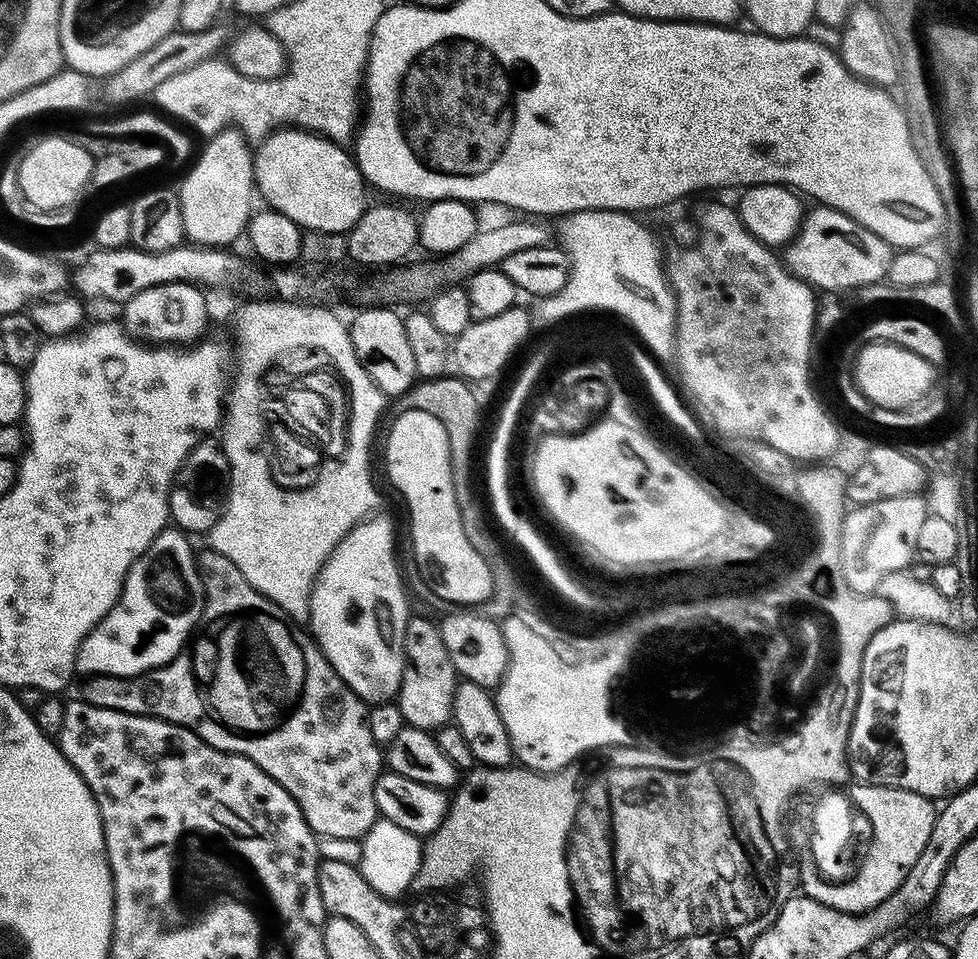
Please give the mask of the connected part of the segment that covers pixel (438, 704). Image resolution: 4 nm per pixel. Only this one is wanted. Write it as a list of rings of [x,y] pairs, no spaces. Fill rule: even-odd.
[[[409,615],[404,631],[404,673],[398,693],[405,725],[432,732],[449,723],[452,720],[457,683],[454,662],[450,662],[450,654],[446,654],[439,623],[435,619],[427,620],[424,616]]]

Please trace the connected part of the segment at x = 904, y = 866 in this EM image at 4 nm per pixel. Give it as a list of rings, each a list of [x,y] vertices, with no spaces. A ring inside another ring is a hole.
[[[859,782],[851,783],[848,789],[850,802],[864,814],[870,824],[870,842],[862,862],[845,881],[844,886],[854,890],[858,896],[847,896],[844,892],[830,892],[836,888],[833,881],[823,879],[811,863],[806,862],[800,872],[801,893],[832,909],[860,915],[885,901],[901,885],[910,867],[918,860],[930,840],[936,821],[937,805],[927,796],[901,788],[870,786]]]

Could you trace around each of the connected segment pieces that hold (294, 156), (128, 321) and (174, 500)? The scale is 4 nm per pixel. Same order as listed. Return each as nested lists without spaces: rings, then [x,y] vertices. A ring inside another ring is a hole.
[[[285,126],[259,141],[254,152],[255,159],[255,191],[259,199],[264,199],[271,211],[286,214],[290,222],[294,222],[302,230],[326,230],[347,234],[362,218],[366,207],[364,188],[366,181],[360,168],[356,165],[353,153],[348,152],[343,143],[327,140],[317,132],[307,132],[304,128]]]
[[[189,283],[150,286],[123,304],[122,327],[129,336],[152,346],[195,345],[208,328],[208,300],[203,294],[197,285]]]
[[[205,438],[194,446],[194,450],[184,459],[184,465],[176,471],[176,479],[168,492],[168,515],[171,523],[185,533],[206,534],[224,513],[224,503],[228,501],[230,466],[223,447],[212,438]]]

